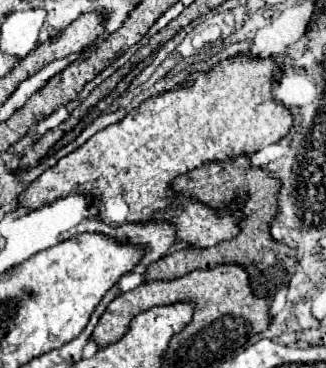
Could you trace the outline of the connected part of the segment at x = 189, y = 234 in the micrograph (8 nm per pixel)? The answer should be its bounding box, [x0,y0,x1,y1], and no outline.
[17,56,293,248]

